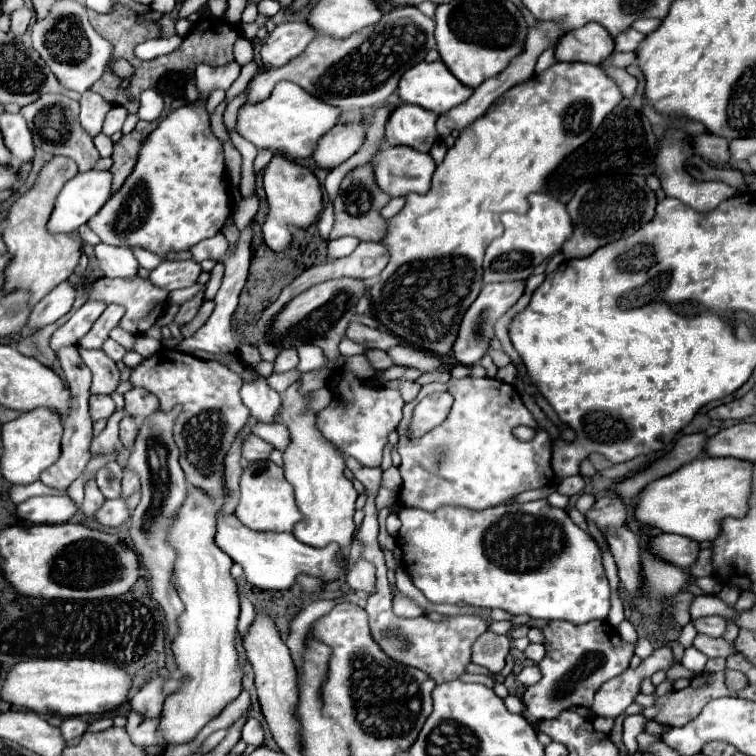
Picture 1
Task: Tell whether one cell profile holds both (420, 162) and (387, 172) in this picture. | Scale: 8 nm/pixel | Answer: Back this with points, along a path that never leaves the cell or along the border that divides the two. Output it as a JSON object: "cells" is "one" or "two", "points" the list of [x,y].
{"cells":"one","points":[[404,168],[384,167]]}

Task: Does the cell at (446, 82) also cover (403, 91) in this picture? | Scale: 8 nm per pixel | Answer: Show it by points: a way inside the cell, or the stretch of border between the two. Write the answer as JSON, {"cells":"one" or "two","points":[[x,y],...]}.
{"cells":"one","points":[[425,81]]}

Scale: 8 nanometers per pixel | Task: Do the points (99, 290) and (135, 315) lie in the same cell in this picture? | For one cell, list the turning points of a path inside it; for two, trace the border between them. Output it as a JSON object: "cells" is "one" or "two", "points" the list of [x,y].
{"cells":"one","points":[[132,307]]}

